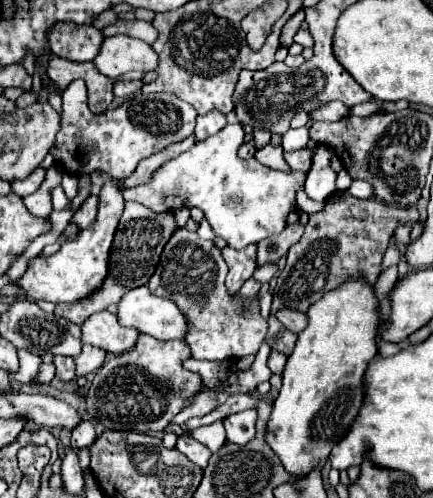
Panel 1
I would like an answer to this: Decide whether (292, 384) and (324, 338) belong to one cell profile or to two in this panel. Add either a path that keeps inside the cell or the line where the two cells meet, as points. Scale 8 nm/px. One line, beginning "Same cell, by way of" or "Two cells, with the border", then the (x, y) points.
Same cell, by way of (320, 361)

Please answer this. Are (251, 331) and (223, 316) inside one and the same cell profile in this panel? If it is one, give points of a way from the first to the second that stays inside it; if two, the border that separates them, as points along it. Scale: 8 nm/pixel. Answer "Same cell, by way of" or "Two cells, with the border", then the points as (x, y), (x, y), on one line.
Same cell, by way of (244, 323)

